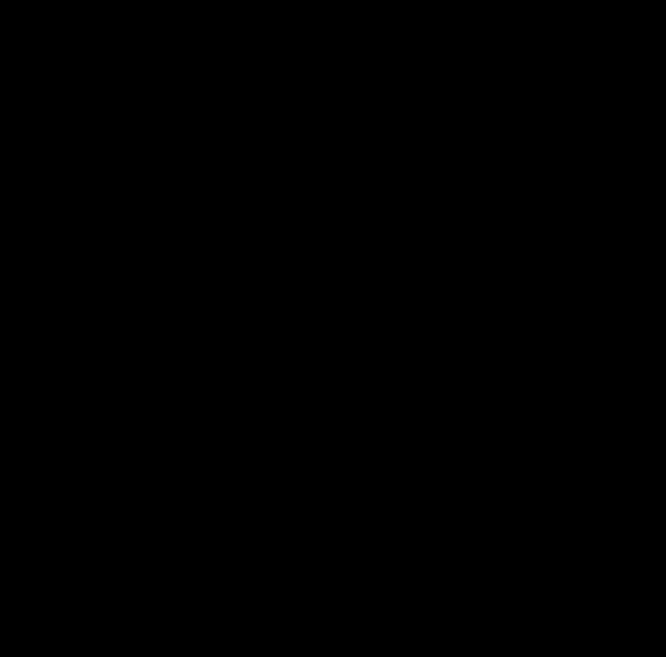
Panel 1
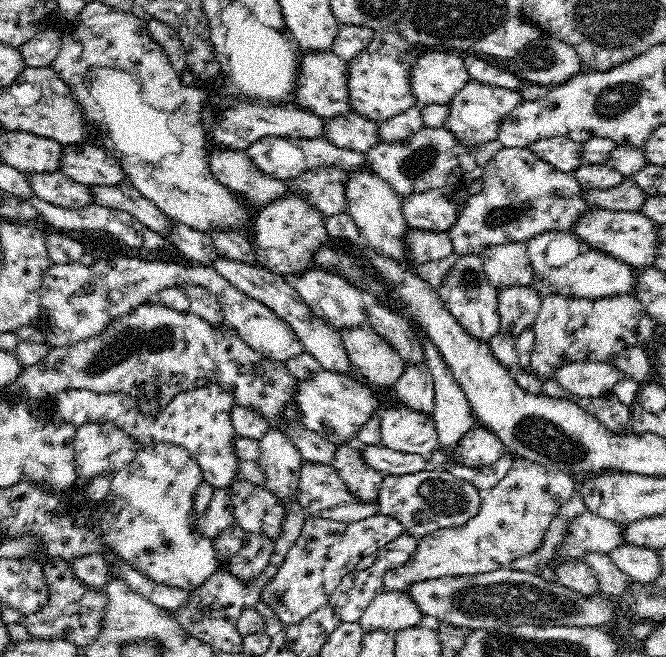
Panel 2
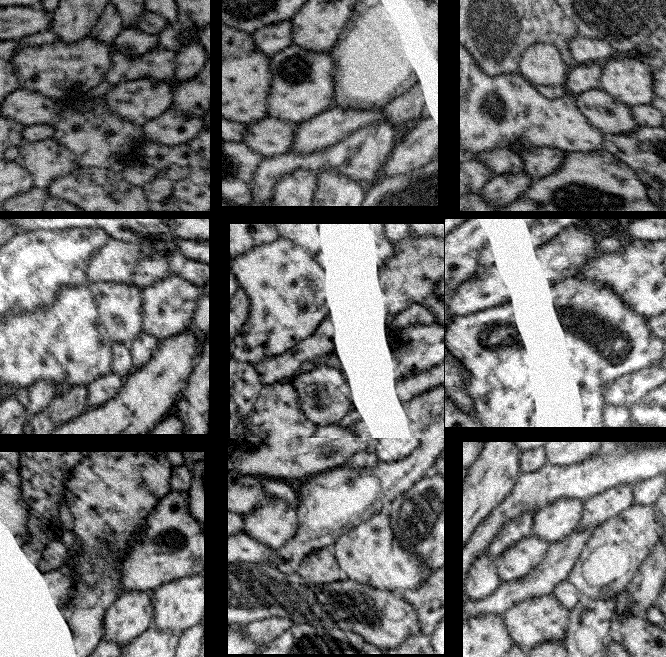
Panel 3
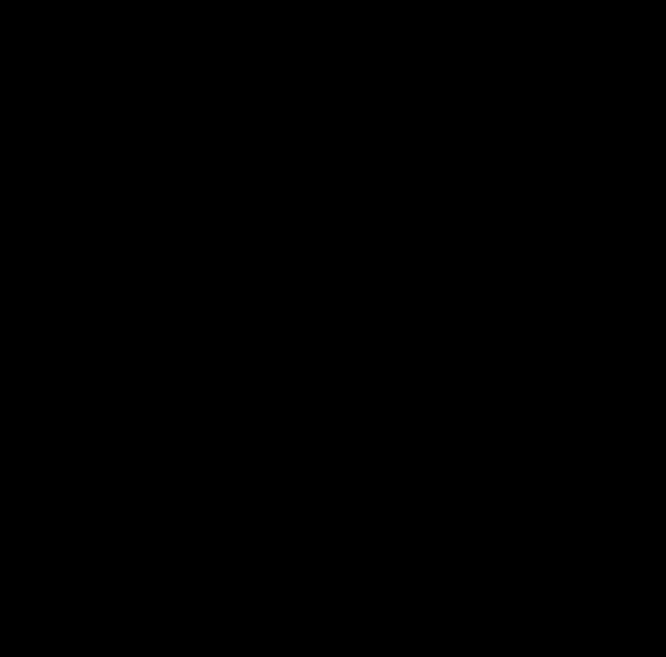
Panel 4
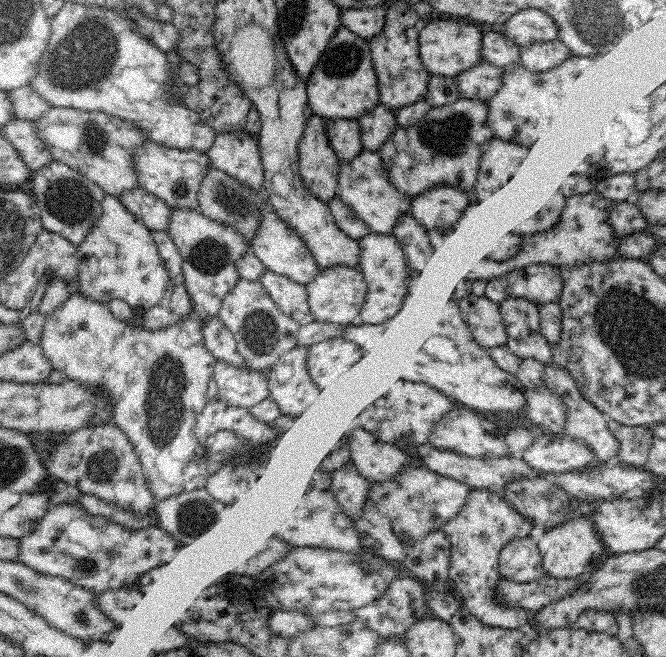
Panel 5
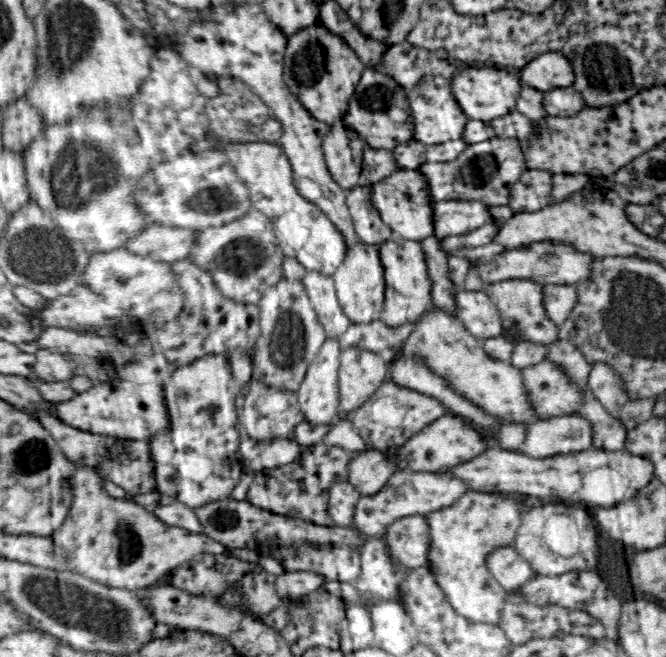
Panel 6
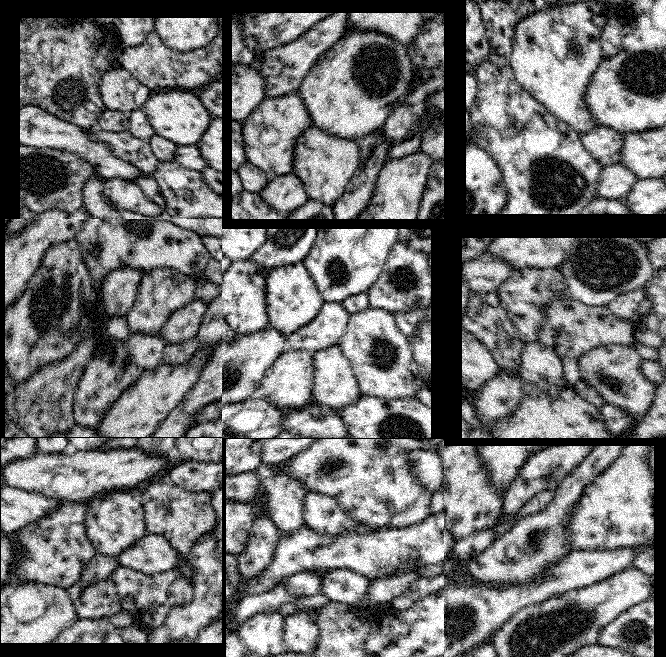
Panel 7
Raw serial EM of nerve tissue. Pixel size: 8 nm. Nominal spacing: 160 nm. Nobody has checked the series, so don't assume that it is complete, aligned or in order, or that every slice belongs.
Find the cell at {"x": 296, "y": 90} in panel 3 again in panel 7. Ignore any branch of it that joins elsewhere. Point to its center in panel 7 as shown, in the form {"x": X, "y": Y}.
{"x": 269, "y": 137}

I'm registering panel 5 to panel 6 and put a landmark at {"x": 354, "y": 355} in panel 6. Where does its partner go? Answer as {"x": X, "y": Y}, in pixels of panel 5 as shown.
{"x": 331, "y": 340}

